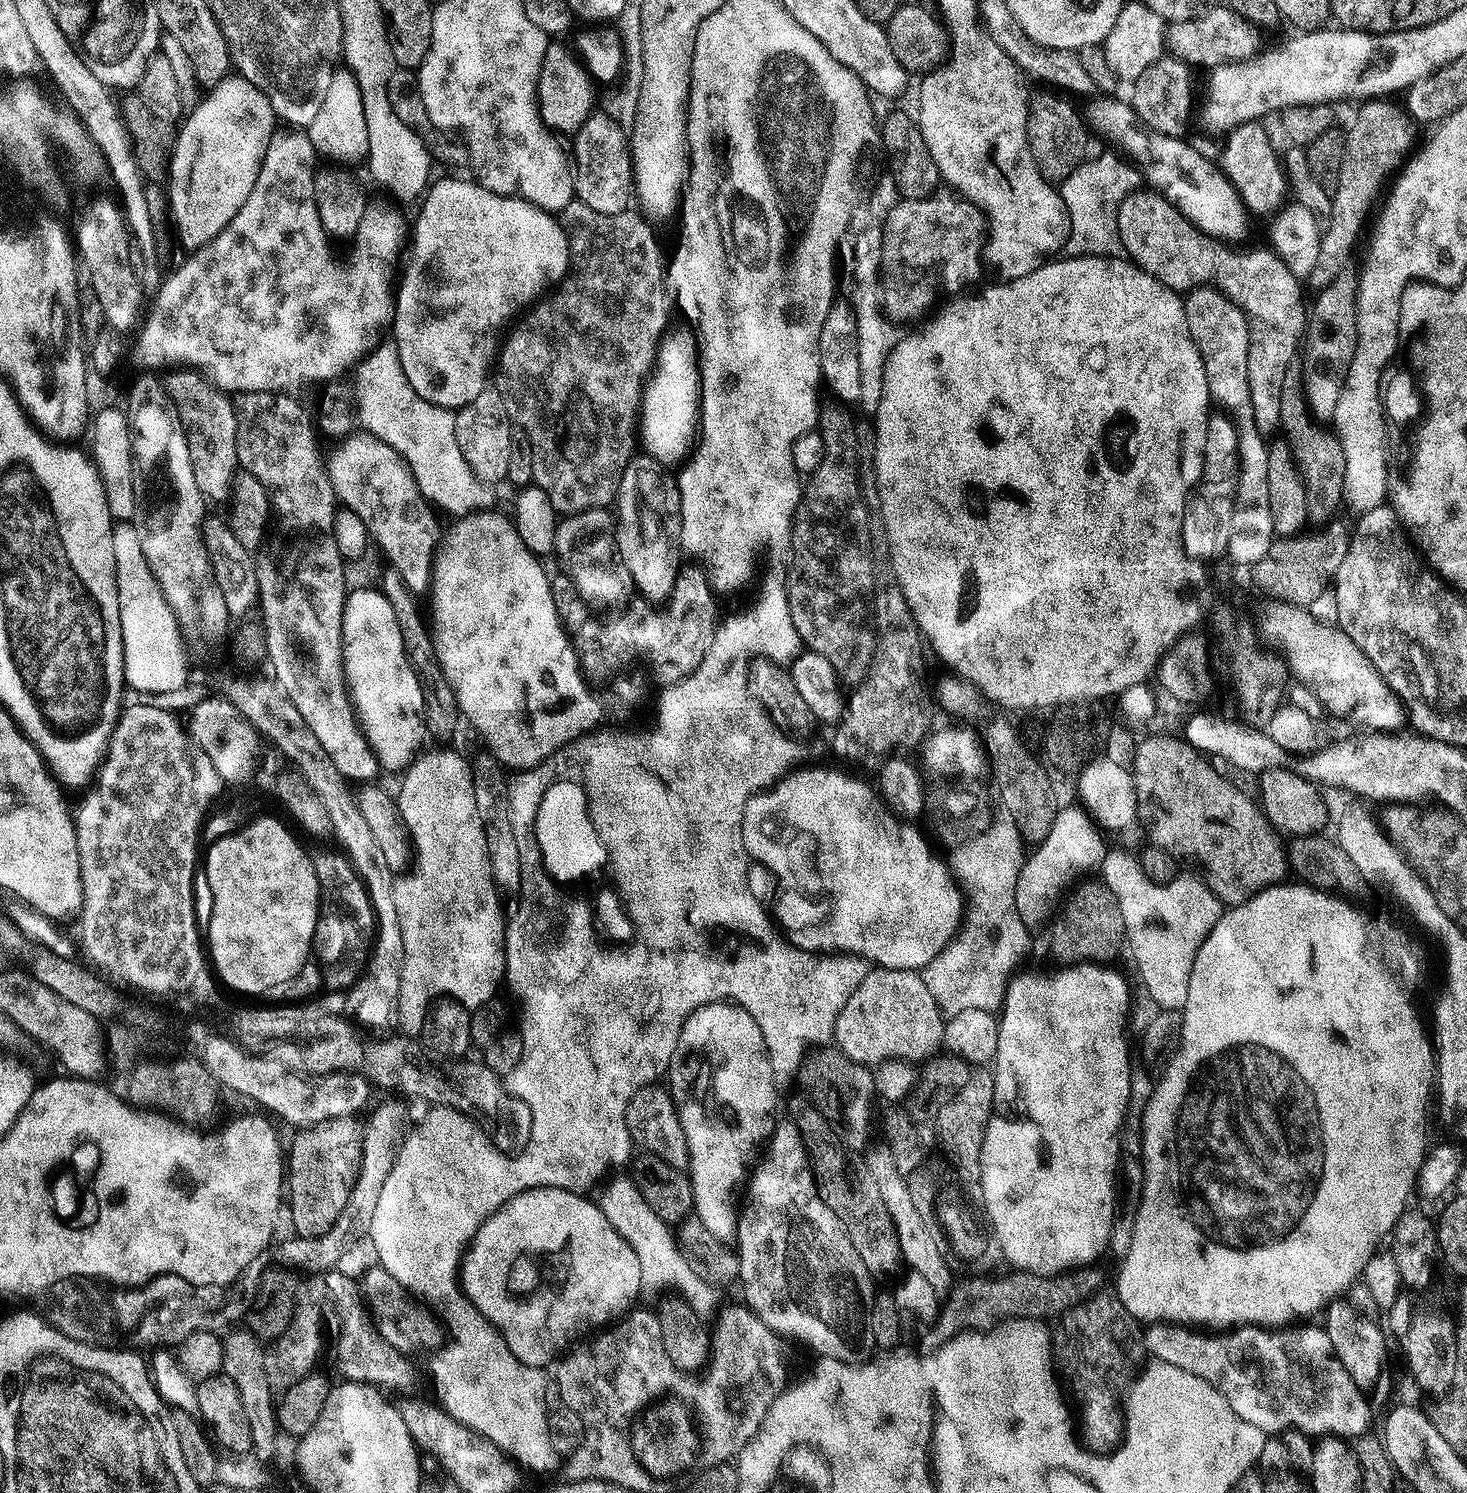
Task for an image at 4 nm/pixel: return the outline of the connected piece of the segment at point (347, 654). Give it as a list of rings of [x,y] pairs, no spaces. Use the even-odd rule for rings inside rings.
[[[356,588],[353,592],[351,589],[344,598],[344,677],[356,716],[376,760],[383,769],[400,774],[416,759],[422,748],[420,743],[426,740],[424,695],[406,658],[394,606],[390,606],[383,592],[372,588]]]

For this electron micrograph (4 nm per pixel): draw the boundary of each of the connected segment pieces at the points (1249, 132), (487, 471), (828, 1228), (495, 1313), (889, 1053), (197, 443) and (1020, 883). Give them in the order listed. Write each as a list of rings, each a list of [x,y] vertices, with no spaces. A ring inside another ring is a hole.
[[[1245,122],[1237,124],[1227,133],[1224,153],[1218,159],[1218,167],[1237,193],[1242,197],[1249,213],[1267,217],[1280,211],[1289,191],[1286,173],[1282,167],[1281,157],[1276,156],[1272,144],[1268,141],[1268,132],[1260,122]],[[1268,212],[1268,213],[1267,213]]]
[[[485,386],[478,398],[455,413],[455,418],[454,434],[458,438],[458,450],[462,450],[462,458],[466,458],[472,473],[489,486],[496,486],[499,480],[507,481],[514,425],[508,418],[500,393],[495,387]]]
[[[791,1119],[784,1120],[781,1124],[779,1121],[773,1127],[758,1163],[751,1169],[743,1196],[742,1207],[739,1209],[736,1217],[736,1238],[734,1241],[734,1253],[736,1260],[740,1263],[738,1284],[744,1287],[743,1303],[749,1306],[754,1314],[781,1338],[787,1338],[789,1341],[791,1341],[790,1339],[801,1340],[806,1347],[813,1348],[816,1352],[821,1352],[819,1354],[821,1357],[830,1360],[841,1360],[843,1364],[853,1366],[863,1365],[873,1355],[871,1352],[874,1352],[876,1348],[874,1330],[870,1324],[870,1306],[874,1306],[874,1294],[878,1288],[877,1285],[872,1285],[872,1280],[874,1280],[873,1273],[869,1272],[866,1262],[862,1262],[858,1250],[854,1250],[854,1242],[850,1242],[842,1222],[834,1214],[834,1210],[830,1210],[830,1206],[826,1206],[826,1202],[820,1197],[820,1191],[816,1185],[816,1177],[812,1174],[812,1162],[808,1158],[804,1139]]]
[[[531,1188],[519,1192],[480,1223],[480,1229],[464,1249],[458,1269],[464,1297],[499,1330],[510,1353],[528,1368],[547,1369],[552,1356],[559,1357],[585,1334],[623,1317],[642,1293],[638,1254],[606,1222],[599,1203],[586,1197],[565,1188]]]
[[[876,966],[836,1015],[834,1044],[855,1064],[865,1066],[883,1060],[927,1062],[941,1051],[945,1019],[919,971]]]
[[[181,367],[168,374],[162,380],[162,387],[184,423],[184,437],[190,450],[194,482],[198,482],[201,492],[209,501],[227,501],[232,495],[232,482],[236,479],[240,463],[235,403],[223,388],[217,388],[208,377],[193,369]]]
[[[1061,807],[1057,811],[1055,822],[1051,824],[1050,833],[1040,845],[1037,845],[1025,857],[1024,864],[1019,870],[1018,881],[1015,882],[1015,909],[1018,910],[1019,918],[1021,918],[1023,924],[1030,930],[1036,929],[1036,926],[1040,925],[1045,919],[1046,922],[1053,915],[1058,901],[1067,893],[1067,890],[1083,877],[1081,874],[1093,869],[1095,871],[1101,865],[1107,852],[1108,846],[1107,843],[1104,844],[1101,829],[1083,807],[1075,807]]]

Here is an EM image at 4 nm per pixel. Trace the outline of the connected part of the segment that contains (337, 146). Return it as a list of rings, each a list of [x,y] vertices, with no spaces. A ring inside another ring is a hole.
[[[337,70],[330,82],[330,90],[326,92],[326,102],[322,102],[322,110],[314,114],[314,122],[306,129],[310,142],[314,146],[317,157],[328,159],[340,166],[352,166],[368,159],[368,127],[364,118],[362,94],[356,77],[348,70]]]

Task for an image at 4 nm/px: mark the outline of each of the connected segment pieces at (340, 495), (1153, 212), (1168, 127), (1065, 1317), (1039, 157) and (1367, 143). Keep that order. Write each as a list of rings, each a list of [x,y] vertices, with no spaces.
[[[363,430],[345,436],[326,460],[336,499],[368,527],[368,535],[388,555],[387,563],[402,574],[414,594],[427,593],[432,582],[432,560],[442,539],[437,513],[418,490],[408,463],[390,445]]]
[[[1144,191],[1129,192],[1118,206],[1121,249],[1127,259],[1166,287],[1191,290],[1215,286],[1244,313],[1248,319],[1246,374],[1254,422],[1261,434],[1275,433],[1280,425],[1282,382],[1286,382],[1286,370],[1293,367],[1292,359],[1297,359],[1304,339],[1306,304],[1300,301],[1301,281],[1290,274],[1271,247],[1235,252],[1235,247],[1187,220],[1163,194]]]
[[[1165,54],[1160,57],[1158,62],[1146,66],[1137,80],[1131,81],[1132,97],[1130,103],[1135,119],[1139,121],[1145,129],[1162,136],[1183,137],[1184,131],[1188,128],[1188,119],[1193,119],[1194,108],[1192,112],[1192,72],[1193,69],[1184,61],[1179,60],[1177,56]]]
[[[1097,1290],[1097,1291],[1093,1292],[1092,1295],[1089,1296],[1087,1300],[1082,1300],[1082,1301],[1080,1301],[1080,1303],[1073,1305],[1072,1308],[1069,1308],[1067,1312],[1063,1313],[1063,1315],[1061,1315],[1059,1317],[1059,1319],[1057,1319],[1055,1321],[1055,1324],[1057,1323],[1056,1328],[1055,1328],[1055,1324],[1054,1324],[1054,1327],[1051,1329],[1051,1332],[1050,1332],[1050,1339],[1052,1341],[1052,1359],[1054,1361],[1055,1371],[1057,1373],[1059,1373],[1059,1375],[1062,1377],[1063,1383],[1066,1385],[1067,1391],[1070,1393],[1070,1396],[1071,1396],[1070,1391],[1072,1391],[1072,1396],[1074,1399],[1076,1399],[1077,1406],[1080,1407],[1080,1420],[1079,1420],[1079,1416],[1078,1416],[1078,1436],[1079,1436],[1079,1439],[1082,1441],[1083,1447],[1087,1448],[1088,1451],[1098,1452],[1101,1454],[1107,1454],[1111,1451],[1113,1451],[1113,1449],[1115,1449],[1117,1447],[1117,1445],[1119,1445],[1121,1443],[1121,1441],[1123,1441],[1125,1439],[1125,1436],[1126,1436],[1126,1416],[1125,1416],[1125,1413],[1123,1411],[1120,1413],[1120,1391],[1122,1391],[1124,1387],[1125,1387],[1124,1388],[1124,1391],[1125,1391],[1125,1389],[1127,1389],[1129,1387],[1129,1385],[1131,1385],[1133,1383],[1134,1377],[1137,1375],[1136,1363],[1138,1363],[1140,1360],[1140,1354],[1142,1355],[1142,1344],[1141,1344],[1141,1341],[1138,1339],[1138,1330],[1137,1330],[1137,1334],[1136,1334],[1136,1327],[1138,1327],[1137,1321],[1134,1319],[1132,1314],[1127,1312],[1125,1306],[1123,1305],[1123,1299],[1121,1299],[1119,1295],[1113,1294],[1113,1296],[1111,1296],[1110,1293],[1104,1292],[1104,1291],[1105,1290]]]
[[[1055,91],[1040,92],[1028,98],[1028,145],[1038,171],[1049,182],[1062,182],[1084,160],[1090,129],[1085,117],[1067,100],[1067,95],[1055,96]]]
[[[1374,98],[1364,102],[1352,129],[1347,129],[1344,143],[1342,170],[1338,170],[1336,186],[1331,193],[1332,205],[1326,223],[1320,234],[1318,266],[1306,278],[1306,284],[1312,290],[1325,288],[1340,272],[1349,267],[1352,247],[1360,232],[1360,226],[1368,214],[1376,195],[1380,192],[1380,183],[1392,172],[1399,156],[1404,156],[1416,140],[1416,128],[1413,117],[1403,107],[1395,108],[1387,99]]]

